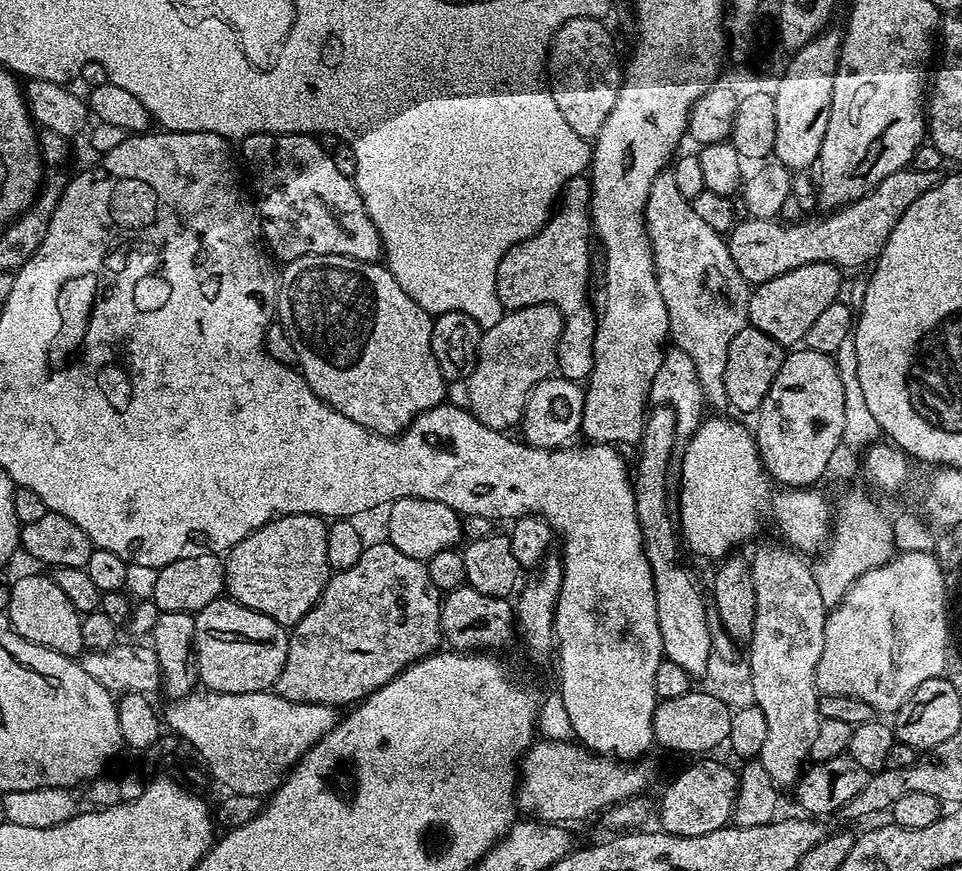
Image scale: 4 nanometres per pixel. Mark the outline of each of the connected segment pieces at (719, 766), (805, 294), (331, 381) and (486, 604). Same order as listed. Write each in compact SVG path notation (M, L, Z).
M700 758L697 764L680 772L668 784L668 789L660 796L659 827L670 834L679 836L697 836L710 834L725 827L732 819L732 807L736 801L735 771L731 772L720 760Z
M814 262L806 266L798 266L786 274L778 274L766 282L755 285L748 297L749 325L762 330L779 344L799 345L807 337L814 322L822 318L822 310L826 310L826 306L837 303L840 276L842 276L841 269L835 264Z
M313 255L287 261L278 276L276 316L294 342L298 371L310 390L366 430L395 438L418 413L445 399L446 381L431 350L433 317L394 282L383 263Z
M470 587L455 588L443 593L440 602L440 631L453 649L468 654L473 650L500 650L514 636L516 614L511 599L502 596L487 596Z

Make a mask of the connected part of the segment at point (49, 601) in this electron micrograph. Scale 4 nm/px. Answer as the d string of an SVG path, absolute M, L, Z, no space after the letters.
M51 575L15 577L6 615L15 632L38 646L46 646L58 654L73 658L85 651L80 625L82 613L70 603L66 594L62 594L62 586L58 586Z

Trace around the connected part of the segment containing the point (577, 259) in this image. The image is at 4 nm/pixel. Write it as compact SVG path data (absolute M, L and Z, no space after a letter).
M581 174L566 182L558 201L558 207L548 217L547 224L539 228L530 238L518 242L498 262L496 289L498 298L506 310L552 304L564 315L564 329L560 335L560 347L556 350L556 362L561 373L571 379L583 381L594 370L594 338L596 337L597 313L592 312L588 301L588 271L592 268L592 252L588 247L594 244L592 231L592 181Z

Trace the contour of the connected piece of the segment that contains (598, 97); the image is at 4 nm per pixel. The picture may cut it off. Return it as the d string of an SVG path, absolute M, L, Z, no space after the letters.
M575 16L558 28L552 36L552 42L548 45L548 58L546 61L546 79L548 89L554 94L554 103L562 118L574 129L582 139L591 141L602 128L602 122L606 120L606 114L614 108L614 102L618 98L618 90L622 83L622 60L616 57L616 44L608 33L603 19L595 16Z

